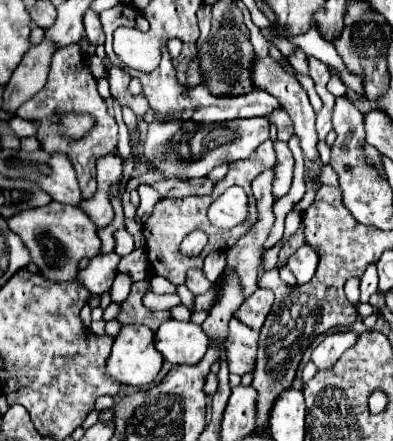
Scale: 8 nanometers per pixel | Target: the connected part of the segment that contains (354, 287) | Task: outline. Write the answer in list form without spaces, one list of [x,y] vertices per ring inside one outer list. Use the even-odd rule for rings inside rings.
[[[353,277],[353,279],[349,279],[347,283],[345,283],[345,293],[347,293],[347,299],[355,305],[355,303],[359,303],[359,279],[357,277]]]

